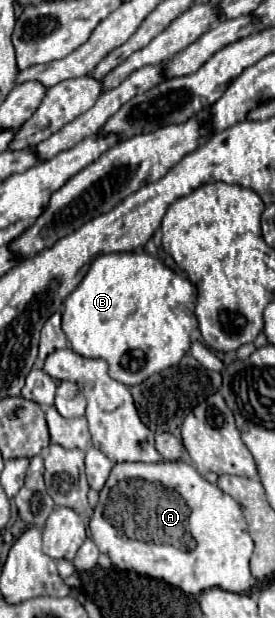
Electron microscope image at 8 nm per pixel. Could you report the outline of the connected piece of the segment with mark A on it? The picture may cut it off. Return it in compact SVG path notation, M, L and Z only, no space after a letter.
M185 461L115 463L105 487L99 493L89 529L99 551L109 555L115 567L163 579L191 595L199 595L201 591L213 587L245 593L255 583L249 571L253 541L239 503L217 485L205 481L199 471Z

